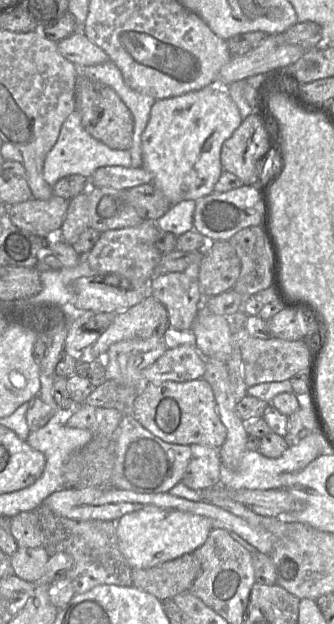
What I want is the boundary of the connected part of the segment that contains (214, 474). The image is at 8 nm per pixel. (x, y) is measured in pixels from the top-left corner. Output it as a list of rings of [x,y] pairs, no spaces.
[[[192,444],[191,459],[181,482],[193,490],[202,490],[220,484],[221,460],[218,449]]]

